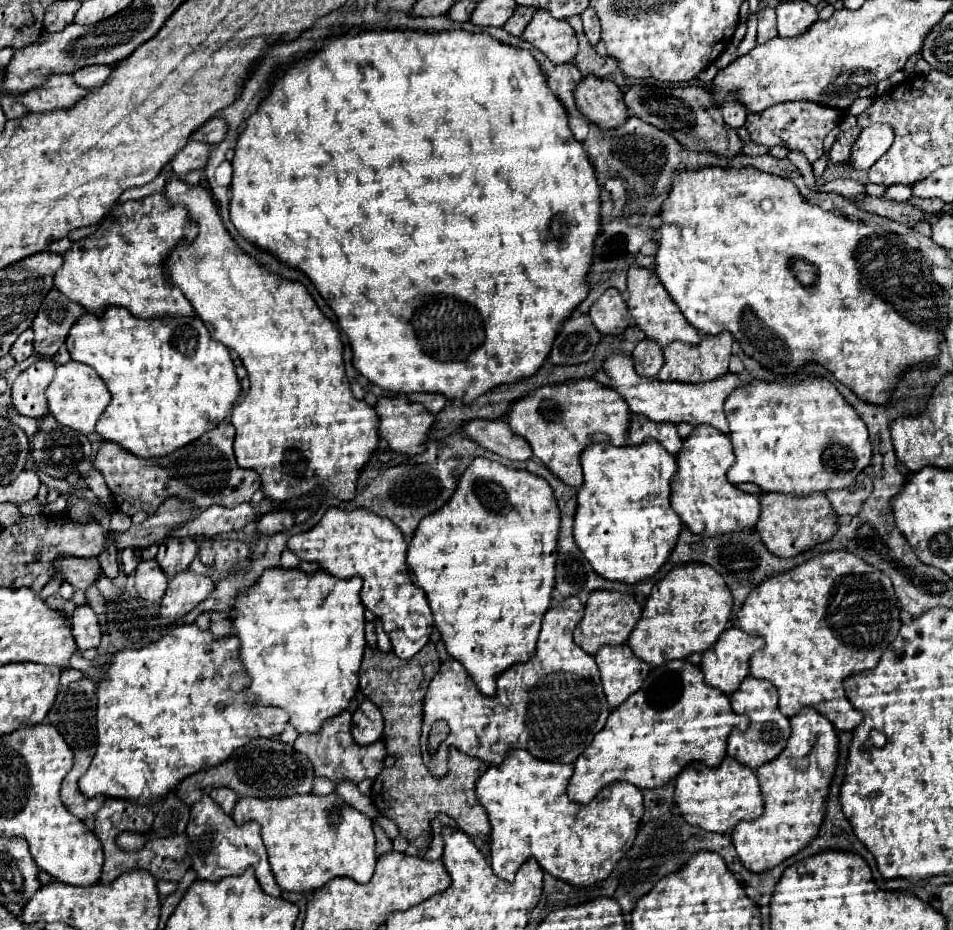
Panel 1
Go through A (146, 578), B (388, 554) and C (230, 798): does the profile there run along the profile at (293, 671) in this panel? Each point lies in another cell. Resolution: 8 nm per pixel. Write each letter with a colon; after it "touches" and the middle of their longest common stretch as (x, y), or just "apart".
A: apart
B: touches (349, 578)
C: apart

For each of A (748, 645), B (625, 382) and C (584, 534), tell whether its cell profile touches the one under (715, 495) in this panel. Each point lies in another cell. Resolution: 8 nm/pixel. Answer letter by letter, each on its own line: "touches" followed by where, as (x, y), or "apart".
A: apart
B: touches (713, 427)
C: touches (670, 493)

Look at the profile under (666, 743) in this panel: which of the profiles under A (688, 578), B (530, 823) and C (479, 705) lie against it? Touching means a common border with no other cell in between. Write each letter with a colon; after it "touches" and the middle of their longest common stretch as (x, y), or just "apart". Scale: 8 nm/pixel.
A: touches (670, 661)
B: touches (599, 792)
C: touches (593, 736)

